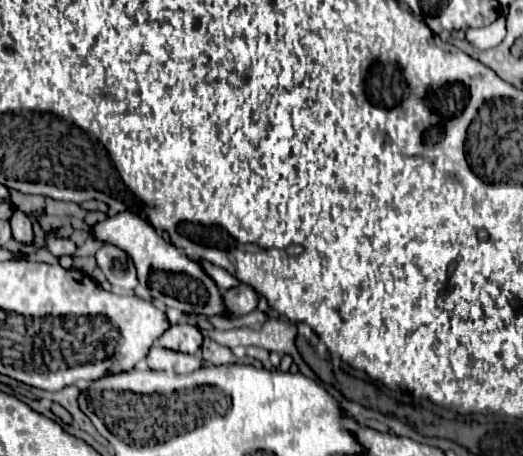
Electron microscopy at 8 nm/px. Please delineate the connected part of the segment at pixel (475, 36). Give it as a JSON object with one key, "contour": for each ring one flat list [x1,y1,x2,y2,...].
{"contour":[[505,16,497,18,497,22,493,22,493,26,467,30,467,40,469,40,471,46,477,48,477,50,493,48,493,46,497,46,503,38,505,38]]}

